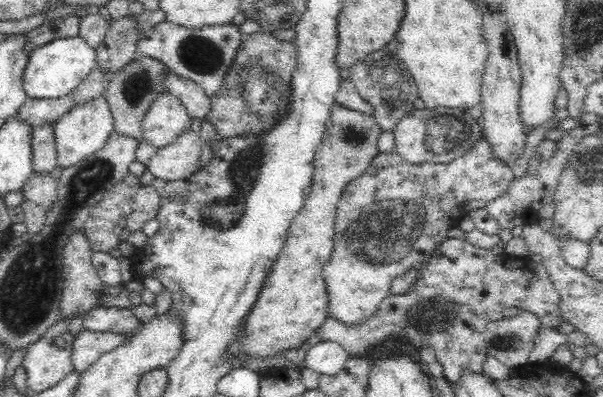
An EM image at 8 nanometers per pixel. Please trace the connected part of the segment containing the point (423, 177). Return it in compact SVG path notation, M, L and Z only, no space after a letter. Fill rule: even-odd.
M481 125L481 137L478 138L478 140L473 144L473 147L465 153L465 155L462 155L461 157L458 157L457 159L454 159L453 161L450 161L446 164L433 164L433 163L423 163L423 164L410 164L409 162L406 162L397 152L389 152L389 153L381 153L377 154L369 164L369 167L367 170L365 170L360 176L357 176L355 179L352 179L347 185L343 188L341 197L339 198L338 205L337 205L337 214L335 218L335 229L336 234L334 235L334 246L332 249L332 254L330 255L329 261L324 265L323 271L322 271L322 278L324 279L324 282L326 283L326 290L328 291L328 308L326 309L326 315L328 317L332 317L333 319L336 319L337 321L340 321L341 323L345 323L345 325L359 325L359 323L363 323L363 321L367 321L377 309L379 309L379 304L383 299L385 299L387 296L390 295L390 289L392 285L392 281L398 276L401 275L405 271L419 271L426 263L426 261L429 259L429 256L434 253L435 249L437 249L437 246L440 243L443 243L448 237L447 237L447 231L449 229L457 226L457 223L461 222L471 211L475 211L475 209L482 209L483 207L486 207L487 203L491 201L492 199L497 199L500 195L503 195L507 189L509 189L509 185L511 185L511 181L514 179L513 172L511 171L511 168L505 162L501 162L499 158L495 158L495 154L493 154L493 150L491 150L491 146L489 146L489 140L485 138L484 135L482 135L482 125Z

